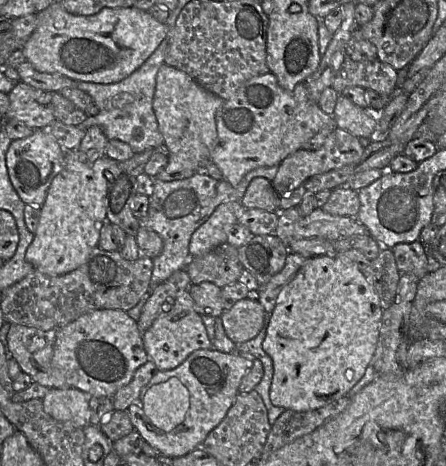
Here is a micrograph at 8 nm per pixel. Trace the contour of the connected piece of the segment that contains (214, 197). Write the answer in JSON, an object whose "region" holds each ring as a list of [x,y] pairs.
{"region":[[[279,165],[259,167],[248,172],[237,186],[232,186],[225,179],[216,180],[209,175],[195,173],[193,176],[175,181],[162,181],[152,177],[154,190],[149,197],[148,213],[139,219],[139,227],[150,228],[160,235],[163,240],[162,252],[153,258],[153,269],[150,291],[167,280],[174,272],[190,263],[189,243],[192,234],[200,227],[223,203],[241,202],[250,182],[257,177],[273,181]]]}

